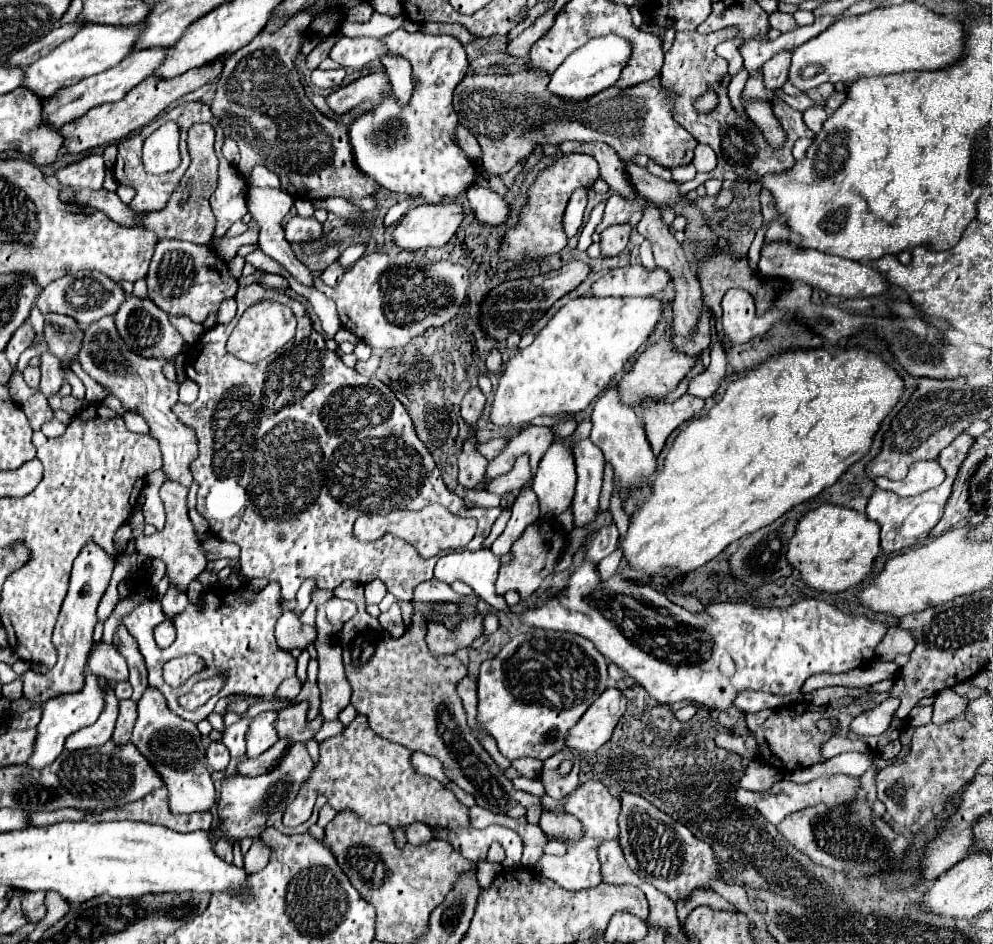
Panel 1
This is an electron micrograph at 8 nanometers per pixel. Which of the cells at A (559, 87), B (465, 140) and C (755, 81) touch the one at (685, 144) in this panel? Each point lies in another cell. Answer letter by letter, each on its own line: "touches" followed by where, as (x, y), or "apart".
A: touches (572, 101)
B: touches (475, 138)
C: apart

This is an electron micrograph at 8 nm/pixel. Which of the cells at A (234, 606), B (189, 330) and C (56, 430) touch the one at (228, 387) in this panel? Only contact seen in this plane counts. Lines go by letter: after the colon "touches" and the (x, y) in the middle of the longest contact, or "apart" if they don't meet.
A: touches (279, 584)
B: touches (197, 337)
C: apart

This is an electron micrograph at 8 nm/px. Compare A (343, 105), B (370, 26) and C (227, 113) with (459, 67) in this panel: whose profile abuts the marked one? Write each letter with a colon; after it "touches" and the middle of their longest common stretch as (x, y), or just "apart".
A: touches (384, 97)
B: touches (381, 37)
C: touches (357, 164)

